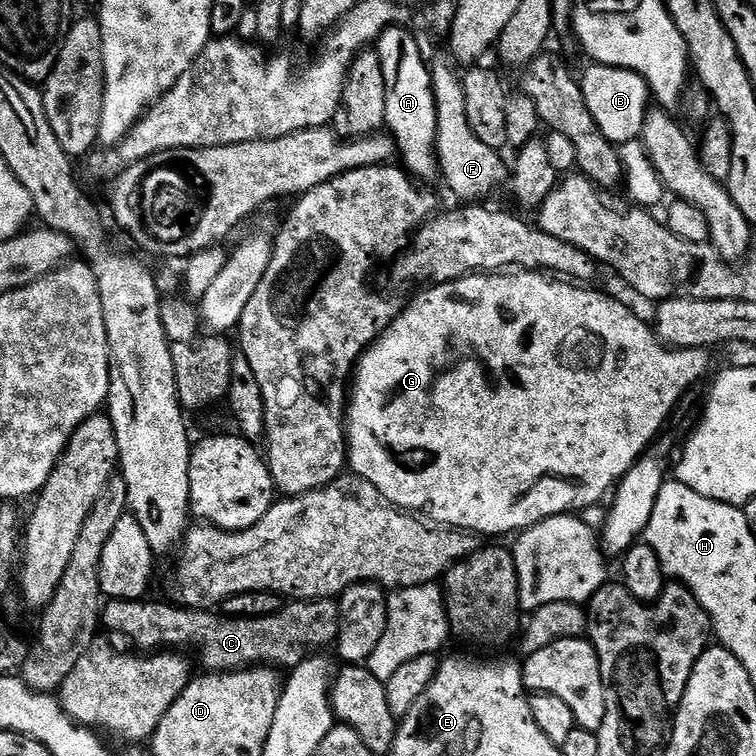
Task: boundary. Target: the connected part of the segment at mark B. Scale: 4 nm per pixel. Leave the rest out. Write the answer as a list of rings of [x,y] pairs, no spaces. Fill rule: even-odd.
[[[593,63],[592,68],[582,72],[580,89],[584,91],[586,106],[598,122],[598,130],[610,143],[621,146],[631,140],[640,140],[644,134],[644,123],[650,111],[650,89],[648,83],[636,72]]]

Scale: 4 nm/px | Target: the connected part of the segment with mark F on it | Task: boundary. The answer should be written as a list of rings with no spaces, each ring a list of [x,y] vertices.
[[[445,58],[437,64],[431,65],[432,69],[432,89],[434,90],[434,102],[436,103],[436,158],[438,161],[438,172],[442,177],[444,175],[444,184],[457,196],[460,202],[484,202],[491,192],[496,192],[500,187],[507,185],[510,180],[510,168],[499,151],[474,134],[470,130],[470,118],[466,118],[466,94],[464,93],[464,81],[457,65],[451,59]]]

